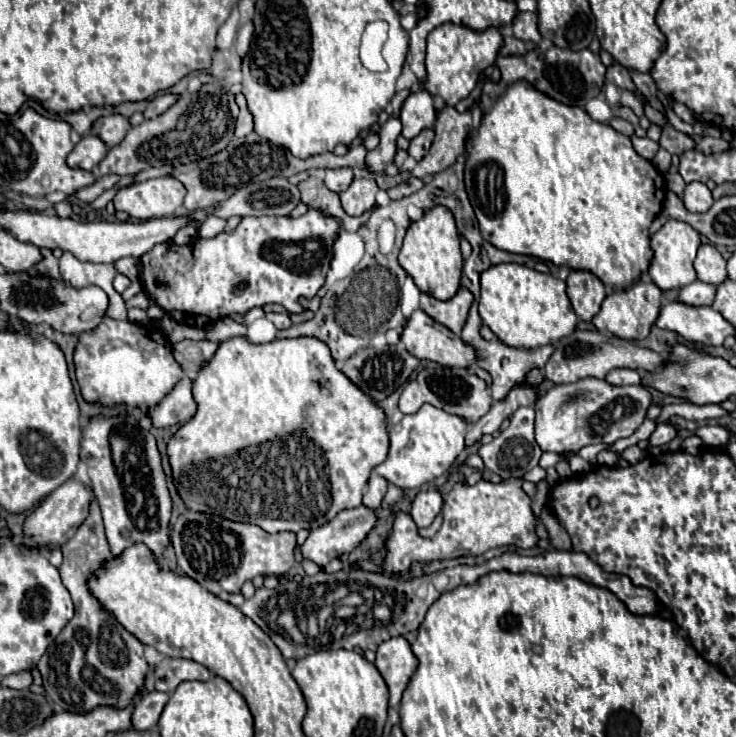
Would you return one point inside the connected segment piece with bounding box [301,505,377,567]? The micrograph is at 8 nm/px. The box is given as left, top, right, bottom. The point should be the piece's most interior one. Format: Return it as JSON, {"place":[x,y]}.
{"place":[346,532]}

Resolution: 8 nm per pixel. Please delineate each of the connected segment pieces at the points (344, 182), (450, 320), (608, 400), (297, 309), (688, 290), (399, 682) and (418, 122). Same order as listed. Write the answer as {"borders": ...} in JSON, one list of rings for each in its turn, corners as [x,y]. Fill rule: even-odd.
{"borders":[[[[343,167],[343,169],[325,169],[325,185],[335,193],[345,191],[351,185],[353,179],[355,179],[353,169],[347,169],[347,167]]],[[[461,287],[453,299],[449,301],[439,301],[427,293],[421,293],[421,309],[435,321],[441,321],[445,327],[455,331],[457,335],[461,333],[461,327],[467,319],[469,307],[473,303],[473,293],[465,287]]],[[[587,377],[569,385],[555,385],[545,395],[541,395],[533,407],[535,409],[535,439],[543,451],[555,451],[555,453],[577,453],[579,449],[587,445],[597,445],[597,443],[611,445],[617,439],[631,437],[639,429],[639,425],[647,417],[647,409],[651,401],[653,401],[651,393],[643,385],[615,387],[595,377]]],[[[309,209],[301,217],[243,217],[235,231],[221,231],[213,239],[197,237],[193,243],[161,243],[147,251],[141,261],[141,279],[145,293],[177,323],[205,327],[231,313],[247,313],[265,303],[279,303],[289,313],[303,313],[305,307],[297,299],[313,299],[325,285],[333,247],[339,237],[341,221],[325,215],[321,209]]],[[[691,283],[687,287],[681,289],[677,301],[691,305],[691,307],[709,307],[713,303],[715,297],[715,285],[707,285],[707,283]]],[[[393,637],[381,643],[377,649],[375,667],[379,669],[389,687],[389,705],[393,709],[399,709],[401,695],[417,669],[417,657],[413,655],[411,645],[403,637]]],[[[427,91],[411,93],[401,107],[401,123],[403,123],[401,135],[407,139],[417,137],[423,129],[435,125],[435,117],[437,113],[433,107],[433,97]]]]}

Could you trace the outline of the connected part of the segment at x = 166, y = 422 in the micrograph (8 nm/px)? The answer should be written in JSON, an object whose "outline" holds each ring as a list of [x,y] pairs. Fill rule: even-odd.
{"outline":[[[183,377],[175,389],[149,411],[155,427],[169,427],[169,425],[183,425],[187,423],[197,411],[197,403],[193,401],[191,393],[191,379]]]}

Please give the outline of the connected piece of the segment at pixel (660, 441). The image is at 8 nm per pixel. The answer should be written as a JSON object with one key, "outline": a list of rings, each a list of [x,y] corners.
{"outline":[[[667,423],[667,425],[657,425],[657,429],[655,429],[653,435],[649,437],[649,443],[651,443],[651,447],[657,447],[657,445],[665,445],[665,443],[673,441],[675,437],[677,437],[677,429],[675,429],[671,423]]]}

